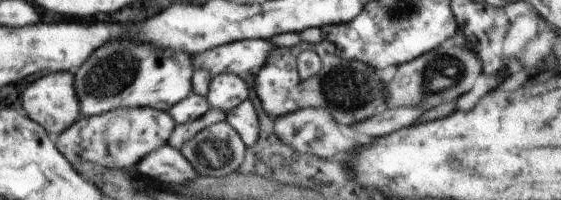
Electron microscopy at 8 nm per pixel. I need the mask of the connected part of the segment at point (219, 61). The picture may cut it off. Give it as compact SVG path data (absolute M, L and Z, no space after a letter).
M272 39L234 41L192 58L193 69L206 69L211 77L220 73L234 73L240 77L256 75L277 51Z

